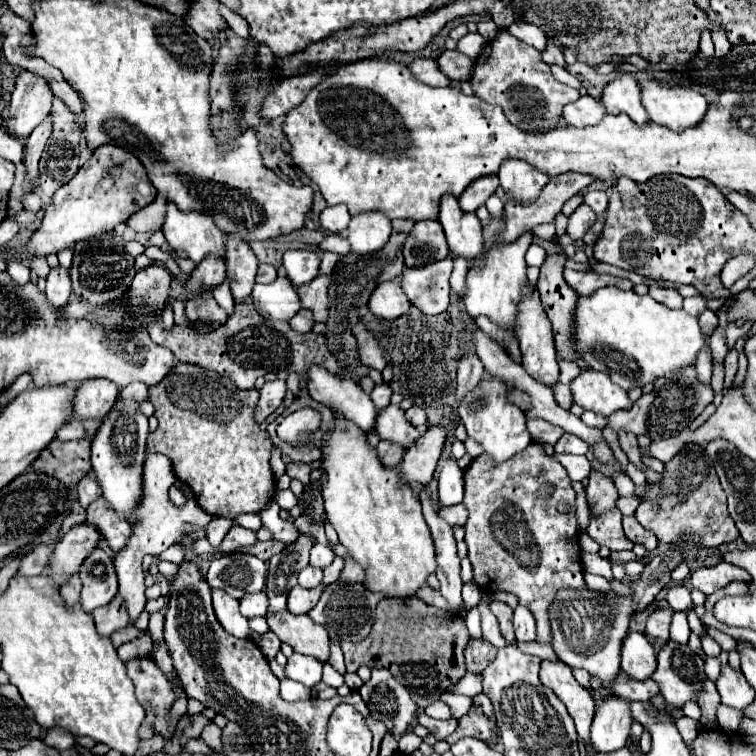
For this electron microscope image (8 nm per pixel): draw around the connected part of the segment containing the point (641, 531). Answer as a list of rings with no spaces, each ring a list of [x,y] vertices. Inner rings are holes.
[[[623,516],[623,530],[625,530],[625,536],[635,542],[635,544],[641,544],[645,546],[647,552],[653,552],[657,548],[657,538],[655,534],[651,534],[649,530],[645,530],[635,516]]]

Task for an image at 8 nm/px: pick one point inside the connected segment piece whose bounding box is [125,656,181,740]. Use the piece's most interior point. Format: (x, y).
(155, 691)

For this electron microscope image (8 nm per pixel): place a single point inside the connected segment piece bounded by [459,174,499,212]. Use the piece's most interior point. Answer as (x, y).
(476, 194)

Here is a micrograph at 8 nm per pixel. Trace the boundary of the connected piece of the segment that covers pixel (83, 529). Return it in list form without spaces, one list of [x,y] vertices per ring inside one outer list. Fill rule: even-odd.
[[[83,522],[71,528],[63,536],[63,540],[57,542],[51,554],[51,564],[47,566],[47,572],[57,582],[57,586],[61,586],[63,580],[69,578],[71,574],[79,572],[83,560],[91,554],[91,550],[99,548],[101,538],[103,536],[97,526]]]

